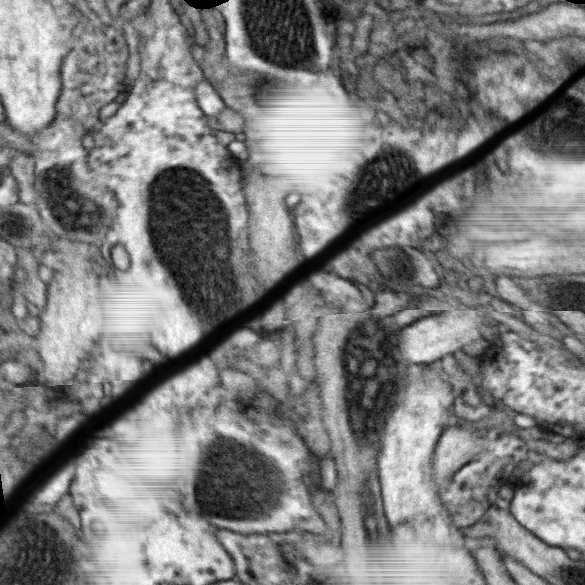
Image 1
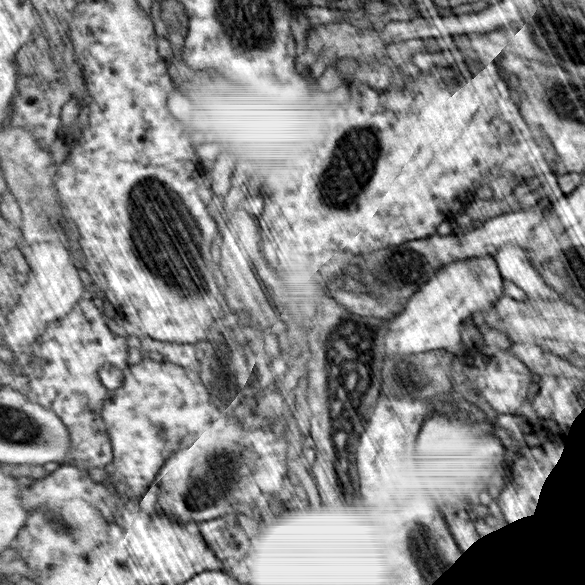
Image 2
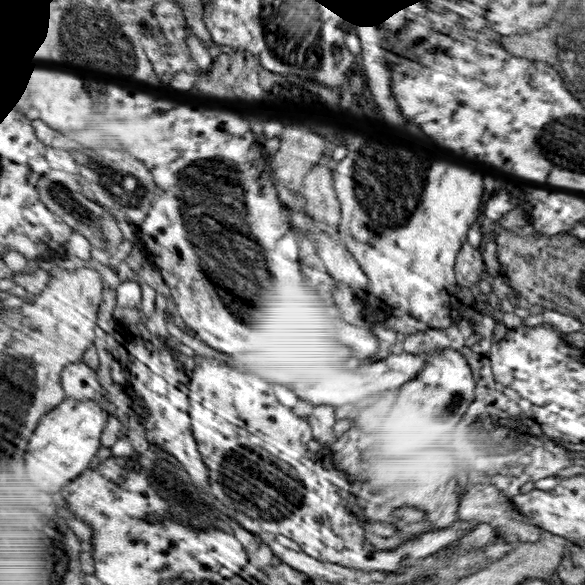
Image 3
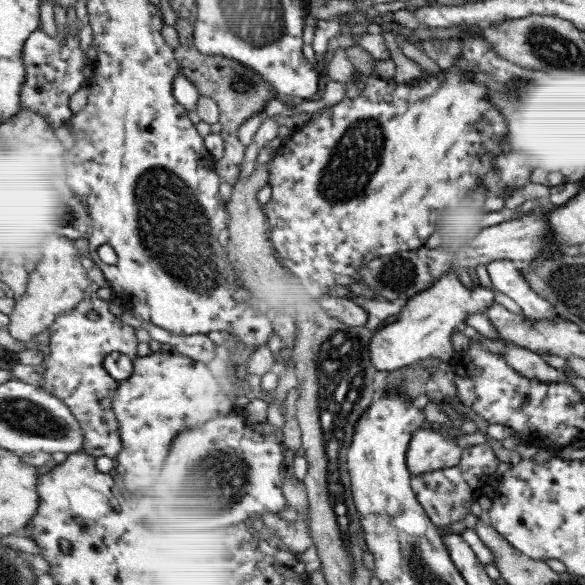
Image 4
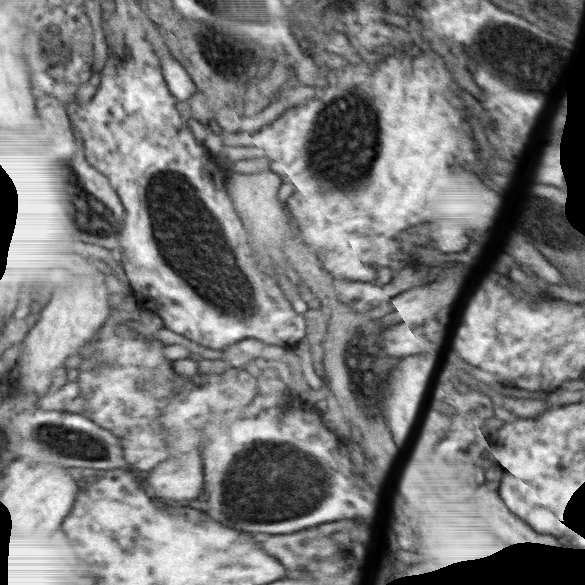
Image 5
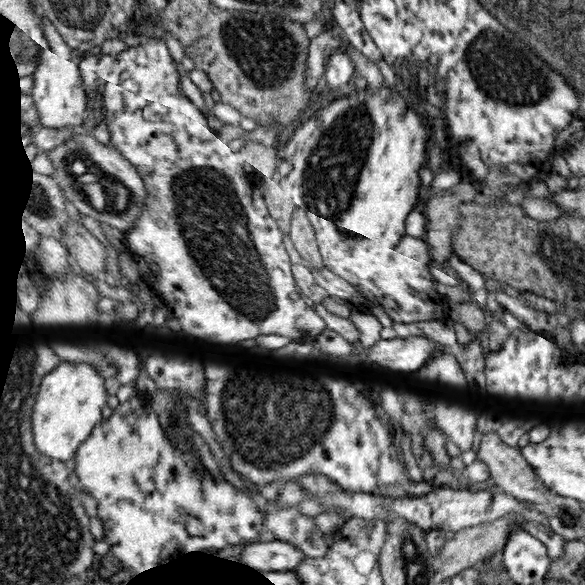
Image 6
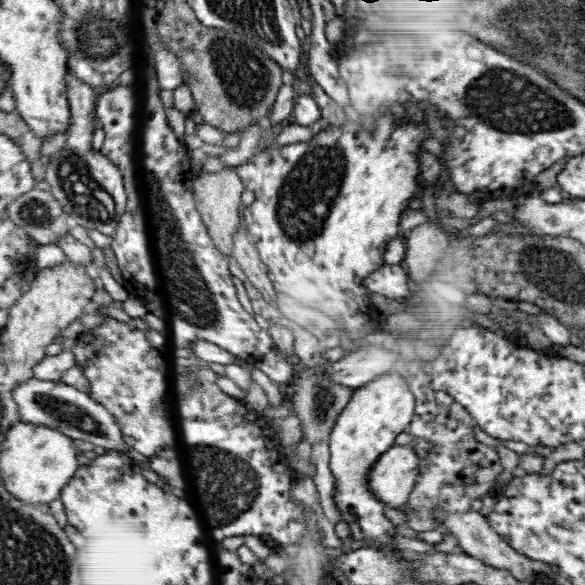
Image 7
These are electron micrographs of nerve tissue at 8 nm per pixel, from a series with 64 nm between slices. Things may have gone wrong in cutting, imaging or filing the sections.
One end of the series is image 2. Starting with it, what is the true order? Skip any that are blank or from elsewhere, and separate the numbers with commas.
2, 4, 1, 5, 7, 6, 3

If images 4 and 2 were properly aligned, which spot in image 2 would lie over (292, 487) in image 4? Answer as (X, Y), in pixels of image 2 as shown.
(300, 477)

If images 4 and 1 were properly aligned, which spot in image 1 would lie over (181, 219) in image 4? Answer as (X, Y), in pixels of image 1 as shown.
(198, 213)

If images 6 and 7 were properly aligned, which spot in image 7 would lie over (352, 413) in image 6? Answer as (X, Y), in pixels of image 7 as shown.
(276, 488)

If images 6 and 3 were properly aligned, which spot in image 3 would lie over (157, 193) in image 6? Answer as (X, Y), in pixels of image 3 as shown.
(162, 183)

